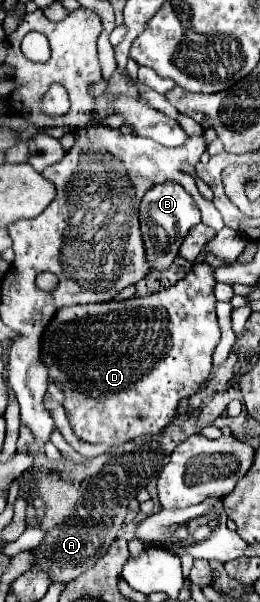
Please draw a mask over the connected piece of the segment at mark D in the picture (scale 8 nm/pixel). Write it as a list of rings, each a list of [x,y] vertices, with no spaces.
[[[206,262],[194,264],[192,270],[188,272],[186,278],[178,280],[174,286],[164,288],[156,294],[150,296],[136,296],[136,298],[128,298],[128,300],[112,300],[106,304],[84,304],[84,306],[68,306],[68,308],[60,308],[54,318],[50,320],[50,324],[46,326],[44,334],[42,334],[42,354],[40,360],[48,366],[48,376],[54,380],[54,384],[64,392],[64,410],[70,422],[70,428],[74,430],[74,434],[84,440],[84,442],[92,442],[92,444],[110,444],[110,446],[120,446],[126,444],[128,440],[134,440],[136,436],[144,436],[144,434],[156,434],[160,430],[164,430],[176,412],[178,400],[180,398],[190,398],[192,394],[196,394],[200,390],[200,384],[208,378],[210,370],[212,370],[212,354],[214,348],[220,342],[220,328],[218,328],[218,320],[216,320],[216,298],[214,298],[214,276],[212,276],[212,266]]]

